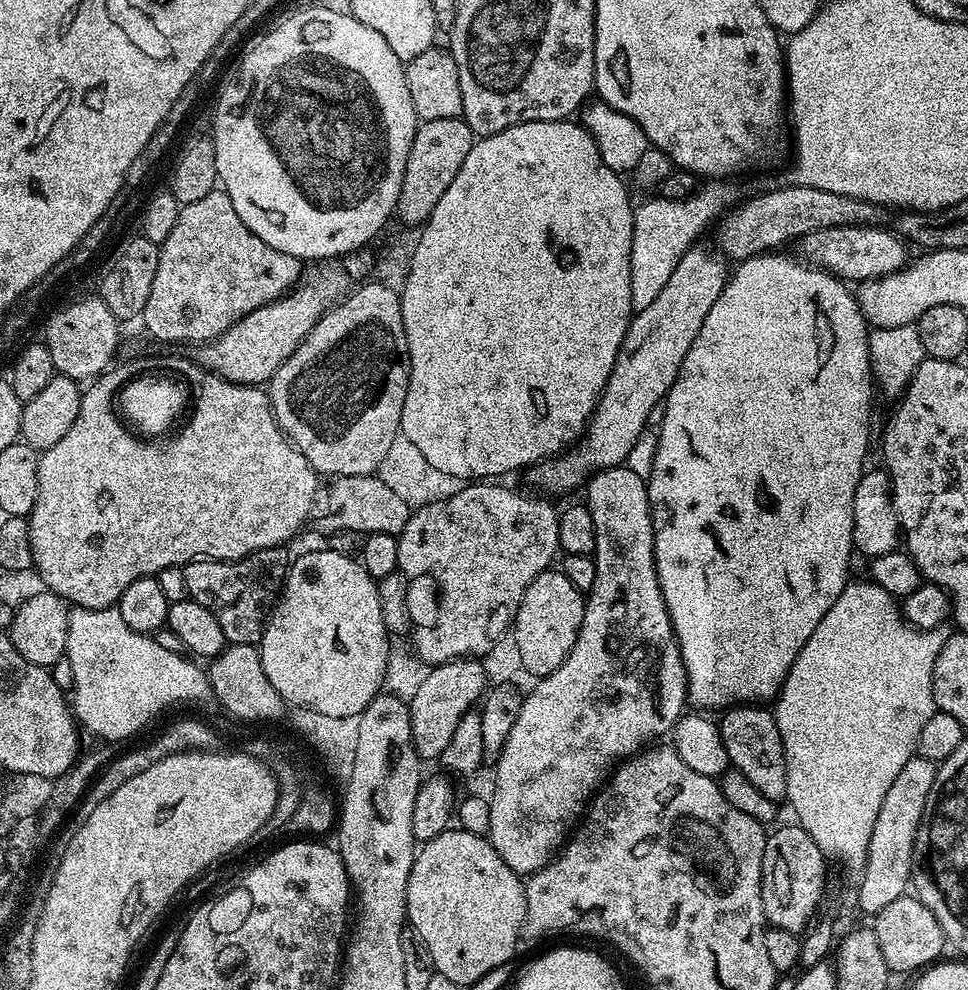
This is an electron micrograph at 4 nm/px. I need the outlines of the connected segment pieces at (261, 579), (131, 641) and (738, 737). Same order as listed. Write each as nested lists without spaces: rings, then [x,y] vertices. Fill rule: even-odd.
[[[283,547],[258,550],[254,554],[242,557],[241,560],[192,560],[183,565],[186,574],[186,590],[188,599],[198,602],[198,606],[206,606],[214,618],[218,618],[218,626],[222,626],[222,634],[228,644],[259,645],[264,625],[276,603],[280,589],[284,587],[284,575],[288,572],[290,556],[284,553]]]
[[[119,607],[77,608],[68,614],[68,651],[66,658],[74,666],[74,682],[70,689],[70,707],[77,725],[85,733],[93,732],[104,742],[117,742],[132,736],[143,724],[148,724],[163,708],[179,700],[200,700],[209,695],[208,673],[199,668],[195,659],[187,655],[166,650],[153,640],[151,635],[135,632],[126,626]]]
[[[741,704],[733,706],[719,717],[722,744],[726,746],[731,767],[736,768],[751,784],[766,794],[766,798],[780,802],[787,797],[786,790],[786,758],[782,746],[782,734],[778,730],[778,722],[771,711],[764,706]]]

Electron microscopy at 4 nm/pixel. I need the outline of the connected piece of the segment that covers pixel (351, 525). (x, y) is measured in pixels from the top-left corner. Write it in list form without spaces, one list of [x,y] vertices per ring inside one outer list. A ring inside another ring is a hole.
[[[373,474],[371,476],[338,476],[335,477],[335,479],[333,479],[329,484],[332,485],[329,486],[328,493],[326,493],[327,492],[327,488],[326,488],[326,491],[323,493],[322,496],[322,504],[324,500],[324,517],[322,517],[321,520],[317,522],[317,524],[314,524],[315,531],[326,532],[326,533],[363,532],[365,534],[369,532],[377,532],[378,534],[390,534],[391,536],[399,537],[401,530],[403,530],[404,527],[406,526],[406,522],[410,517],[412,517],[413,509],[409,508],[406,502],[402,502],[402,499],[398,498],[398,495],[394,494],[394,492],[391,491],[390,488],[387,487],[384,482],[380,481],[376,474]]]

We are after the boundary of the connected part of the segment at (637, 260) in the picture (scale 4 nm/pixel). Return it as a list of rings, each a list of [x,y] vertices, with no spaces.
[[[704,182],[688,197],[666,198],[656,194],[653,200],[635,205],[634,238],[630,242],[630,302],[633,313],[646,310],[646,306],[658,298],[670,274],[674,274],[674,266],[682,262],[682,254],[693,248],[704,227],[725,211],[728,192],[720,184],[723,183]]]

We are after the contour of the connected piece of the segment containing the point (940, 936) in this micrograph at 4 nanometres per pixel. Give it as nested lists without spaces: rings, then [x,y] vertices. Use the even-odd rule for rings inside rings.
[[[915,895],[899,896],[894,902],[890,902],[890,906],[875,913],[874,920],[878,947],[881,948],[882,958],[886,958],[893,973],[912,972],[915,968],[924,970],[941,959],[940,951],[946,948],[942,926],[938,918],[934,918],[934,914],[930,914],[930,910],[926,910],[924,903],[917,900]]]

